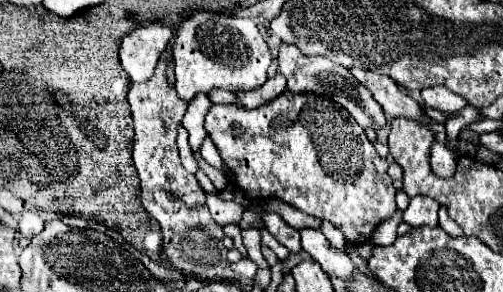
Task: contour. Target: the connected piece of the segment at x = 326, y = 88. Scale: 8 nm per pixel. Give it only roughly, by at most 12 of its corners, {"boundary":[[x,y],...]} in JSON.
{"boundary":[[282,45],[278,71],[294,93],[322,93],[362,129],[390,123],[346,67]]}

